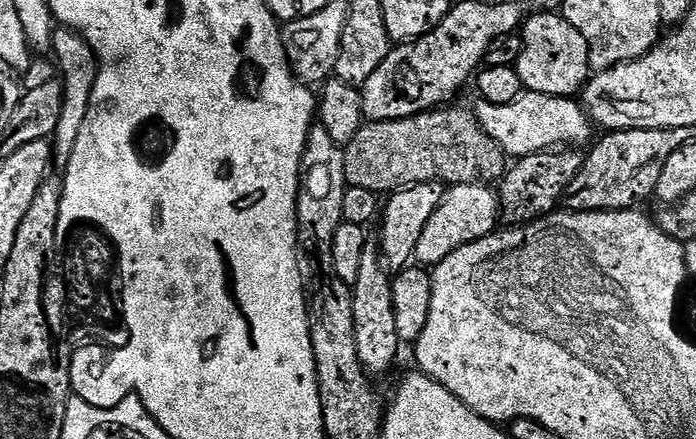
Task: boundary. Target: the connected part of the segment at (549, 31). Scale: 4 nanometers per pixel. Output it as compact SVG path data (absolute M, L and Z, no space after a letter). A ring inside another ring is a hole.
M544 10L532 14L529 20L527 17L522 24L522 41L520 57L514 67L527 91L572 98L588 83L590 65L586 38L582 38L582 34L578 34L563 15Z

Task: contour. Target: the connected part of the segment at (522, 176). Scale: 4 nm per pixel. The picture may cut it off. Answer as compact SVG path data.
M549 150L535 152L529 156L519 157L516 164L507 169L503 180L498 184L500 201L500 220L508 226L533 224L544 216L550 216L561 207L566 186L578 178L578 170L582 170L584 156L576 150Z

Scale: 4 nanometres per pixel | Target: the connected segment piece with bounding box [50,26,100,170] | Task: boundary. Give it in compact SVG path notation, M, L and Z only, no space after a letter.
M53 27L50 52L51 55L56 55L56 64L60 67L59 75L64 85L62 114L58 117L56 134L51 141L53 165L63 170L70 162L70 154L74 154L74 142L78 142L78 133L86 123L86 110L90 110L90 94L94 94L94 82L98 78L100 62L92 47L86 42L86 38L79 36L73 28Z

